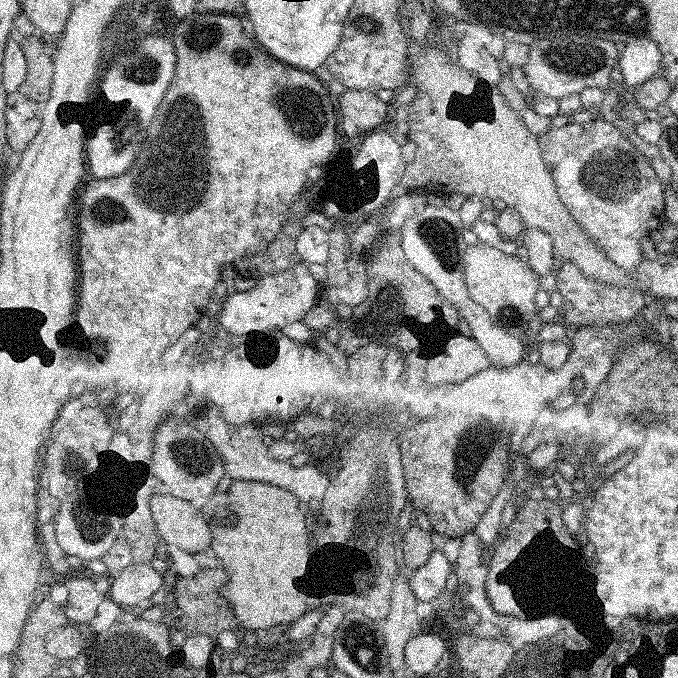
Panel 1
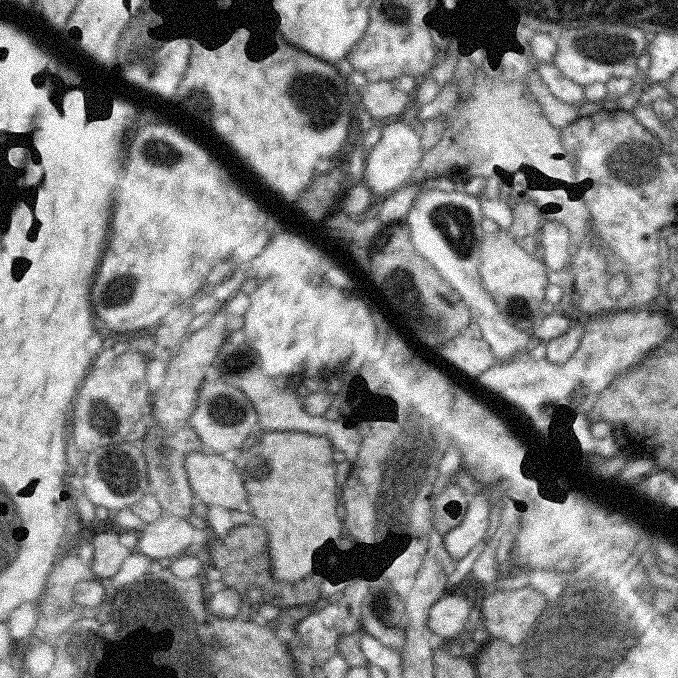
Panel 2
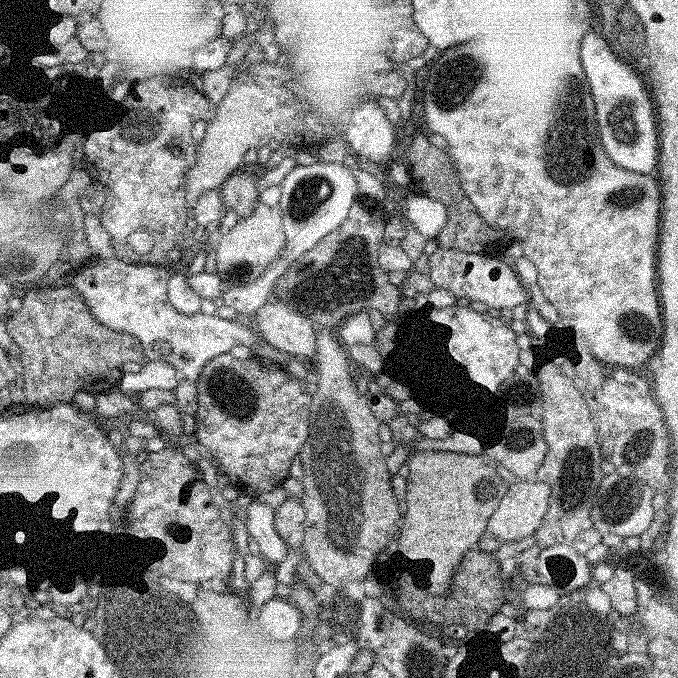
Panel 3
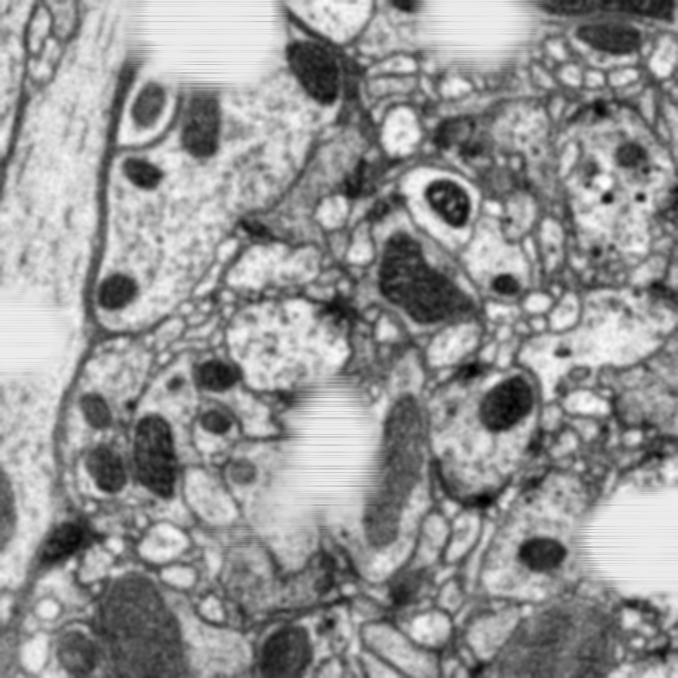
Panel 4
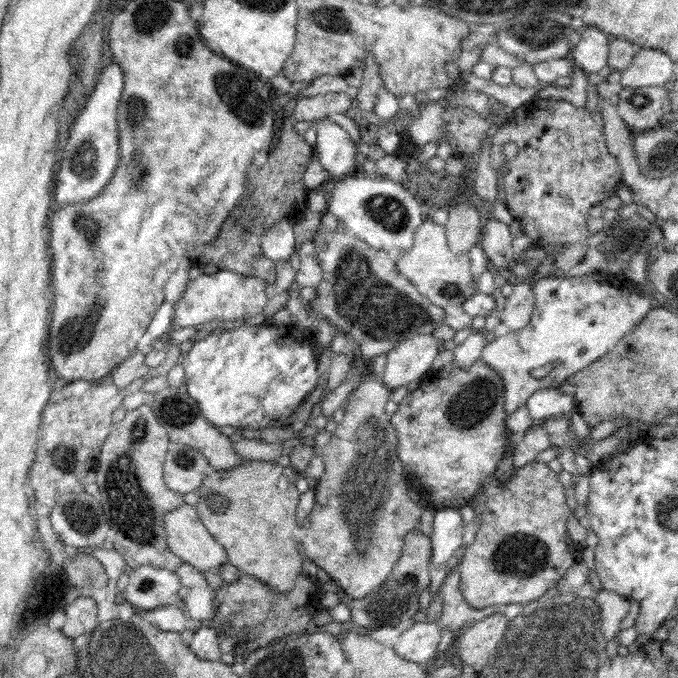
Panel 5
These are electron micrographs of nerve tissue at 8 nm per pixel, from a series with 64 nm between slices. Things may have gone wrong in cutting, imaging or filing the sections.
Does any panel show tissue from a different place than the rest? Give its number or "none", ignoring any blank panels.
none

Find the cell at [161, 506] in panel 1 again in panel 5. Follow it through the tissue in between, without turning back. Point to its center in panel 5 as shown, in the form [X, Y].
[185, 534]

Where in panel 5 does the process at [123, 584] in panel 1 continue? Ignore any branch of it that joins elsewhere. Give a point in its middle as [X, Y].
[147, 588]

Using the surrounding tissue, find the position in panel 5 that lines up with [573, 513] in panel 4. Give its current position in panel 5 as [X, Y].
[549, 511]

